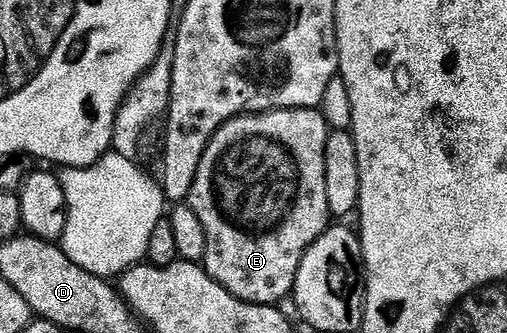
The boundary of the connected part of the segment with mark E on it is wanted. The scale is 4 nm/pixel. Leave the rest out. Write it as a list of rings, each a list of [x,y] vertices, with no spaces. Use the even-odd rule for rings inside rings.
[[[283,108],[277,112],[257,112],[235,116],[216,131],[214,138],[206,146],[206,154],[202,154],[202,162],[198,166],[198,174],[194,178],[190,203],[194,214],[202,221],[206,229],[206,254],[202,267],[209,276],[214,277],[231,296],[238,297],[248,304],[279,305],[283,296],[291,297],[296,286],[298,266],[306,254],[306,250],[324,233],[330,224],[330,213],[326,202],[326,142],[330,129],[326,118],[315,108]]]

